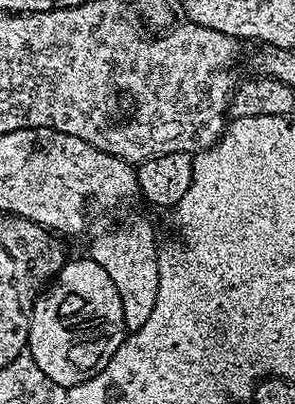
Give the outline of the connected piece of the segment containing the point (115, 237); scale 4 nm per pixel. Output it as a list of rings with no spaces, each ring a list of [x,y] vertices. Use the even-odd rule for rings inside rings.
[[[143,217],[125,220],[110,232],[97,236],[89,244],[88,259],[99,262],[107,270],[115,290],[119,290],[119,302],[123,302],[123,322],[129,332],[137,332],[139,326],[155,312],[155,294],[159,294],[159,239],[153,233],[153,224]]]

